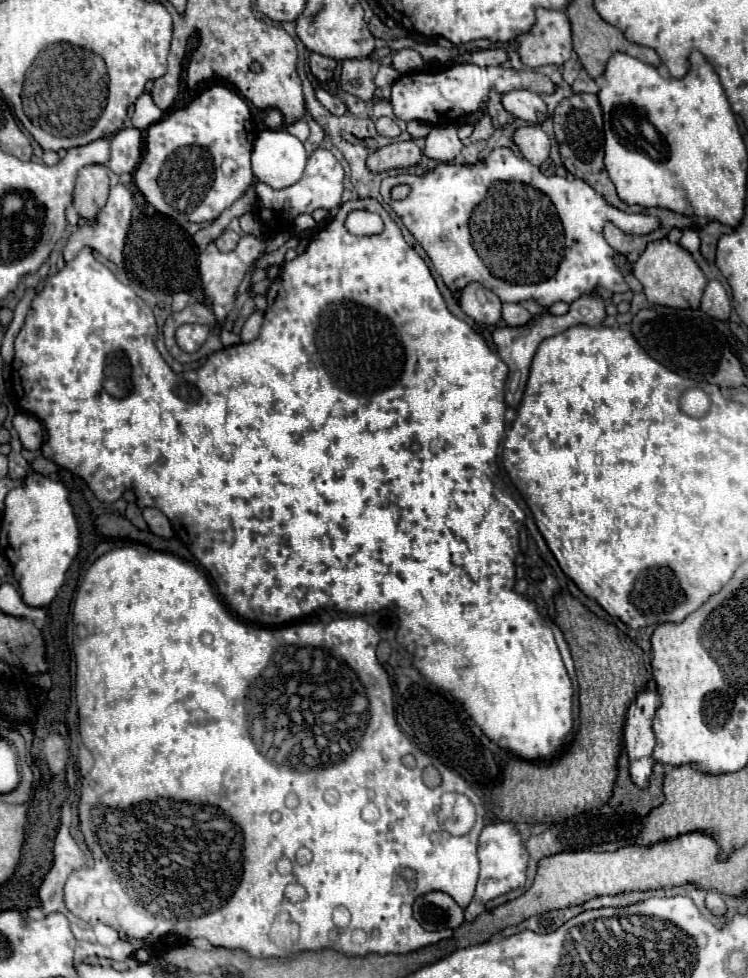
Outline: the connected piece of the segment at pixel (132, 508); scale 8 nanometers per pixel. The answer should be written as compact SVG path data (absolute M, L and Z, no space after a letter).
M127 504L125 516L127 516L127 520L129 520L129 522L133 522L137 528L141 528L141 530L147 530L147 524L145 524L145 520L143 520L143 516L141 516L141 510L137 508L137 504Z

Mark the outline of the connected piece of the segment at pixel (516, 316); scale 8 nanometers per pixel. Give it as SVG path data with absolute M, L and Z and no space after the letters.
M503 304L503 322L507 326L523 326L531 320L531 314L521 304Z

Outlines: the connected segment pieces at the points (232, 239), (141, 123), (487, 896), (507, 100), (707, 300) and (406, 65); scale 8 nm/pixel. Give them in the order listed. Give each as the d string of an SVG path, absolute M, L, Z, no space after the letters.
M225 230L225 232L215 240L215 246L217 246L219 250L223 250L223 252L229 252L229 250L233 250L233 248L237 246L237 242L239 242L239 234L235 234L233 230Z
M143 92L133 108L133 116L131 116L131 124L137 130L145 130L147 126L151 126L151 122L157 122L159 118L163 118L163 110L153 102L151 92Z
M513 822L487 824L479 836L479 862L481 862L481 874L479 874L477 892L475 892L473 902L485 904L487 900L493 900L511 890L521 888L525 884L529 852L527 852L525 840L521 838L517 830L517 824Z
M531 90L505 92L505 94L501 94L501 104L509 114L513 114L529 124L539 124L547 118L545 102L539 98L539 94L535 94Z
M719 280L707 282L707 288L705 288L703 300L701 300L701 310L707 312L709 316L717 318L717 320L729 318L731 302L729 302L729 296L727 296L727 290L723 288L723 284Z
M399 50L393 56L393 68L399 74L409 74L409 72L419 72L423 68L423 58L413 52L413 50Z

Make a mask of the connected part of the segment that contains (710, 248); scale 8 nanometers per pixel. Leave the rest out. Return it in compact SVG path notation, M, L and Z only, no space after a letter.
M711 222L707 224L699 236L701 236L701 254L707 262L713 262L715 260L715 248L717 248L717 240L719 236L731 232L729 226L723 226L723 224L717 224L717 222Z

